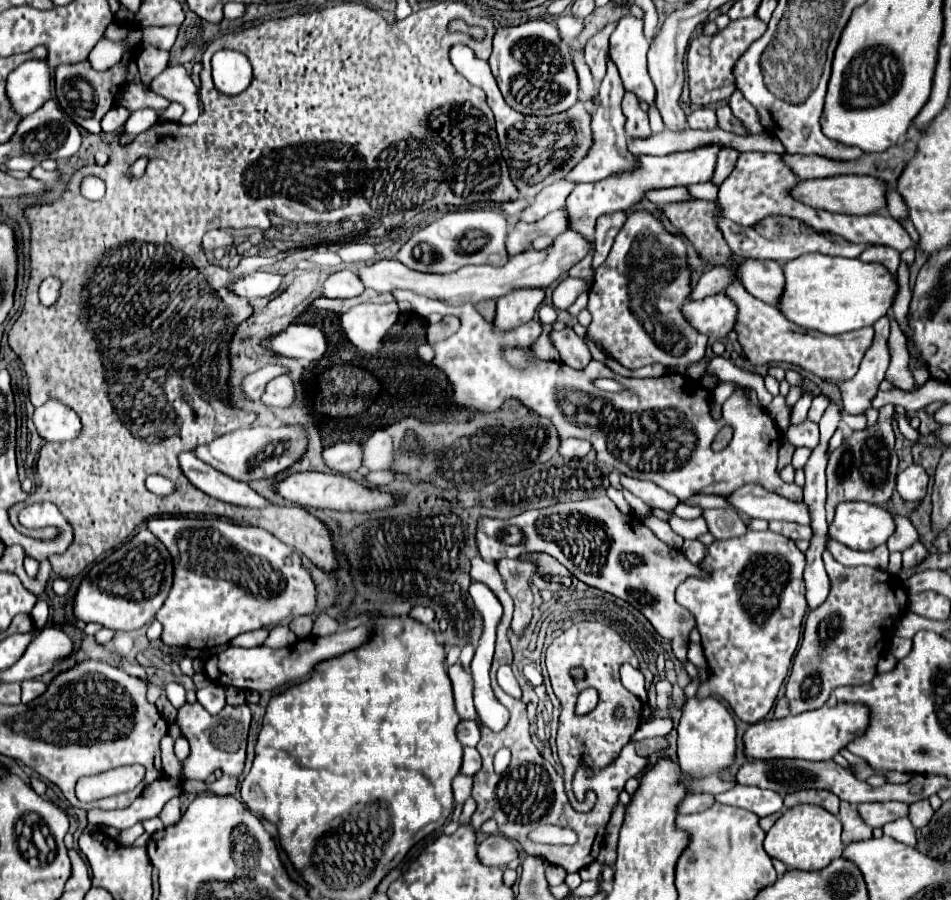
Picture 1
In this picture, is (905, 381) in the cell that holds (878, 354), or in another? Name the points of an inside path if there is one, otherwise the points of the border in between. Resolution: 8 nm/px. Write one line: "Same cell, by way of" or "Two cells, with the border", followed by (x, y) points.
Two cells, with the border (885, 379), (885, 375), (890, 363), (888, 338), (890, 337), (891, 317)

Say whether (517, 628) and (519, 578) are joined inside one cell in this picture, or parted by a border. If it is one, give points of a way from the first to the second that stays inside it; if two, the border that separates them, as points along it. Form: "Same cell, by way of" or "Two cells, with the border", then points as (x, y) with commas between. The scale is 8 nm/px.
Same cell, by way of (518, 603)

